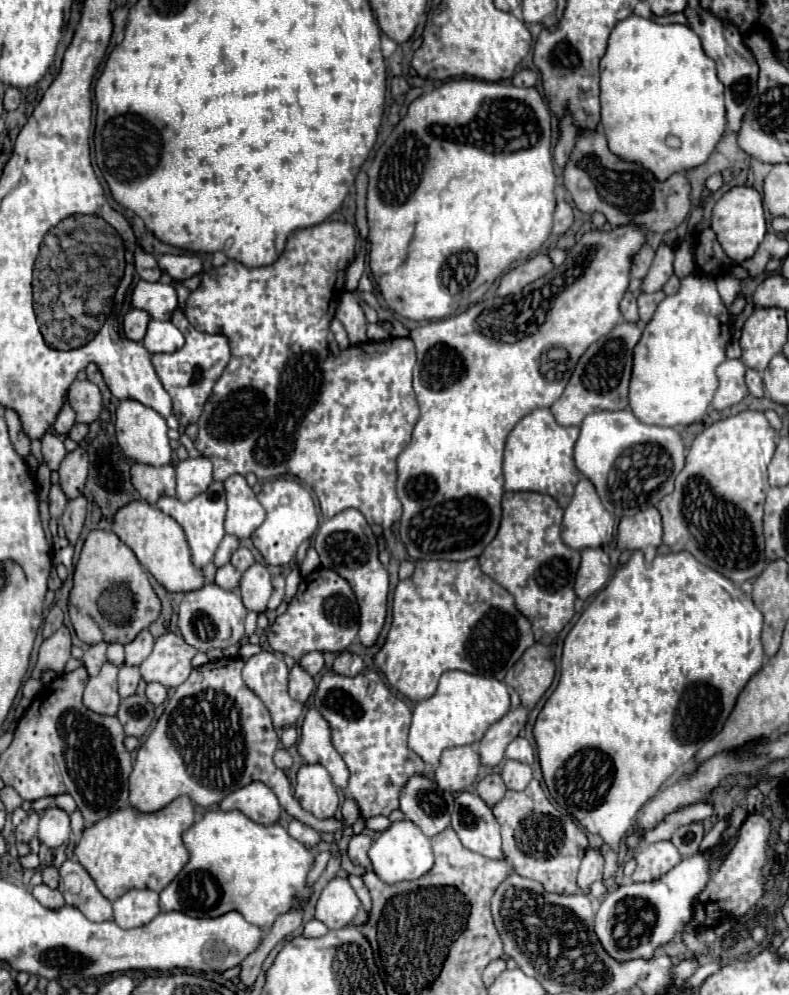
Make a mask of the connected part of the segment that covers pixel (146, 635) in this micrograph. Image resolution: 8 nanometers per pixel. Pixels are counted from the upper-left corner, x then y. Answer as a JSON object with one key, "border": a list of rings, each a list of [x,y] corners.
{"border":[[[141,630],[137,638],[129,644],[125,644],[125,664],[127,666],[139,666],[153,650],[153,636],[149,630]]]}

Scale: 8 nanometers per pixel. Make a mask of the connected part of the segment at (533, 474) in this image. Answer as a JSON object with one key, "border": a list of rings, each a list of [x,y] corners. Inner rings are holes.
{"border":[[[537,408],[517,422],[505,444],[505,490],[509,492],[541,492],[555,496],[565,508],[581,478],[573,462],[573,446],[579,438],[579,426],[561,426],[555,422],[549,408]]]}

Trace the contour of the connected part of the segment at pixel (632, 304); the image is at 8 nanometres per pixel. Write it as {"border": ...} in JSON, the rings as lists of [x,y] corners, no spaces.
{"border":[[[625,292],[623,300],[621,300],[621,314],[627,322],[637,322],[639,316],[637,316],[637,302],[635,302],[635,296],[631,292]]]}

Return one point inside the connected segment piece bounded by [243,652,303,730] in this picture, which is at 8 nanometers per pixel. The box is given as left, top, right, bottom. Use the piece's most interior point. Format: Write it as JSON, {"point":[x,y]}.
{"point":[265,673]}

